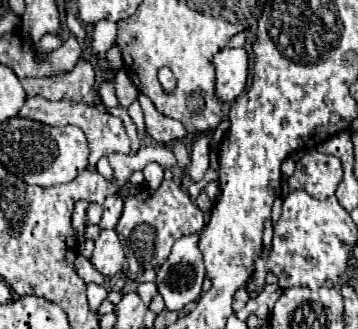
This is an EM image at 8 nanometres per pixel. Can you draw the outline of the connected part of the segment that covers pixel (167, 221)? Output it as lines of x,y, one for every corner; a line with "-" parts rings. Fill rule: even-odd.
165,181
159,189
145,187
143,191
129,195
125,199
123,215
115,227
123,249
125,249
125,275
137,283
153,283
159,267
167,261
171,247
183,235
191,235
203,227
203,211
189,197
189,193
181,191
175,181

